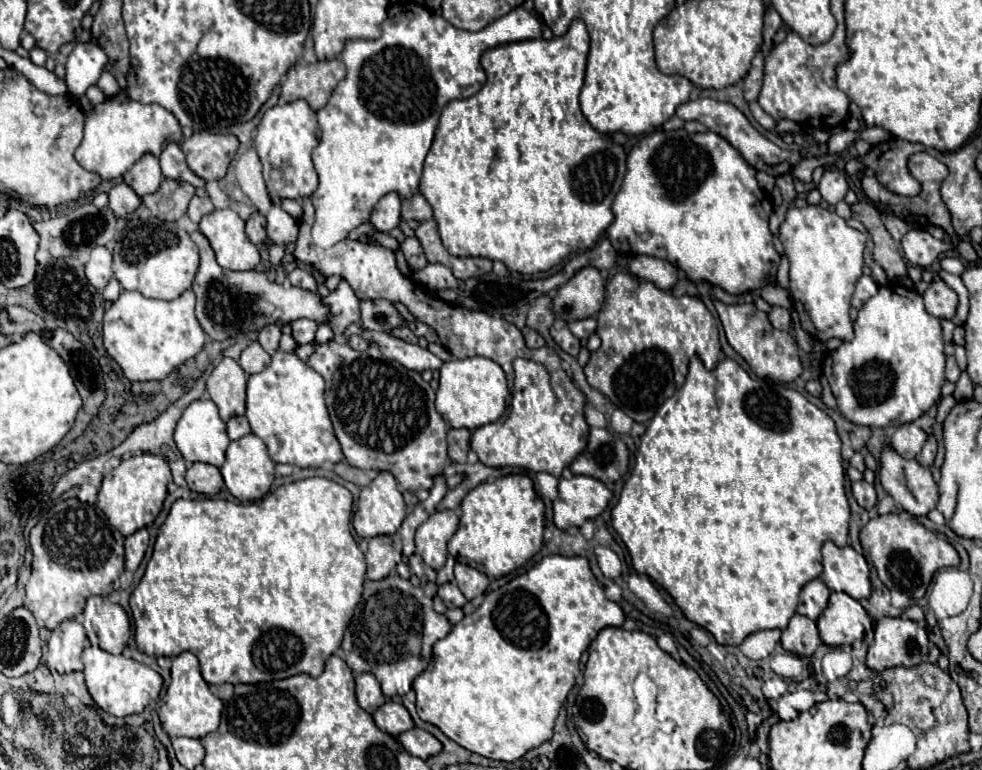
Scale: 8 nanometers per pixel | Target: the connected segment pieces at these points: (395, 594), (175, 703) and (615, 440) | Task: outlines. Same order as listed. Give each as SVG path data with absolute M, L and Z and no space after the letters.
M397 574L379 582L365 580L363 600L357 604L343 640L345 662L353 672L371 672L387 698L399 698L411 690L413 680L429 666L433 644L449 630L449 620L433 610L433 600L425 596L423 588L415 588Z
M183 652L173 658L171 666L171 684L165 696L159 702L159 718L163 730L173 736L189 736L189 738L203 738L219 726L223 702L211 694L207 682L199 672L199 660L191 652Z
M591 428L585 452L569 466L573 474L597 478L605 484L617 482L629 468L629 450L625 442L603 428Z

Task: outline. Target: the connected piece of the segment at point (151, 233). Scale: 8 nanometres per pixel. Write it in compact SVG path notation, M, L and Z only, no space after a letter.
M157 218L129 220L119 234L113 250L113 272L125 290L137 290L147 298L175 300L191 282L199 268L199 250L185 230L175 222L161 222Z

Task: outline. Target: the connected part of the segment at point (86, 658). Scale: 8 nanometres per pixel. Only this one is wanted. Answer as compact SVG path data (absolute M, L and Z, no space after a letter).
M91 644L83 650L82 661L85 664L83 674L91 698L95 700L95 704L101 710L105 710L113 716L123 718L123 716L139 714L159 698L163 678L153 668L149 668L149 666L145 666L133 658L113 656L109 652L101 650L99 646Z

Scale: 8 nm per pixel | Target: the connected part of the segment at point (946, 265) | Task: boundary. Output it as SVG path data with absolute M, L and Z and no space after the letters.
M943 258L941 260L941 268L947 270L947 272L951 272L951 274L961 276L963 270L965 270L965 264L963 264L963 260L957 260L957 258Z

